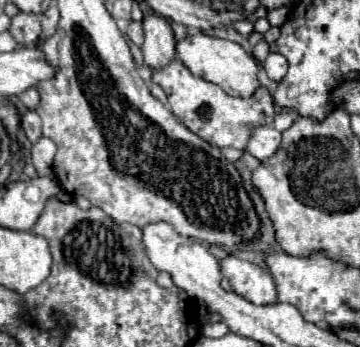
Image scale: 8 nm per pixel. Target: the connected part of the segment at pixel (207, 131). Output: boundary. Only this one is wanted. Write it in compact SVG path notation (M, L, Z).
M172 59L168 67L150 69L150 71L152 71L152 81L158 83L168 95L170 111L174 113L174 117L210 145L244 149L246 141L250 141L250 129L258 125L272 125L272 119L276 115L272 97L264 87L260 87L250 99L230 97L218 85L192 75L188 67L178 59Z

